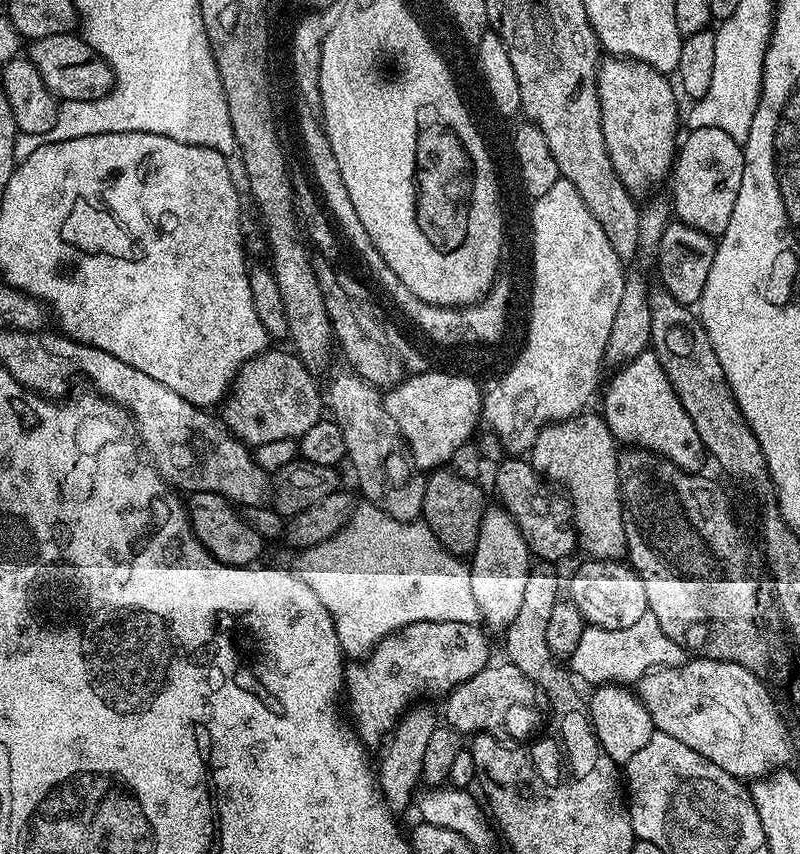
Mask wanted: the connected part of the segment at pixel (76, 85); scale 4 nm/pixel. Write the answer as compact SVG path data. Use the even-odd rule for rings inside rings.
M70 32L56 34L31 41L29 48L32 49L27 49L27 58L41 74L46 88L61 101L100 100L114 87L112 68L79 35Z

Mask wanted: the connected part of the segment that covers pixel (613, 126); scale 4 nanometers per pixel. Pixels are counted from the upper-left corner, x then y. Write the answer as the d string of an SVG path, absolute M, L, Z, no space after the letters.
M608 58L601 63L600 72L596 76L596 89L600 95L600 113L602 114L602 134L606 138L606 150L610 154L610 162L618 174L620 181L633 197L640 198L643 192L656 188L669 179L676 162L678 136L676 131L682 128L682 108L676 105L677 89L667 75L656 71L648 64L638 64L635 60Z

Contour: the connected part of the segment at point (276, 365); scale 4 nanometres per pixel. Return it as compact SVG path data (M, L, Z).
M265 350L257 354L252 360L247 360L236 373L236 379L232 381L228 395L222 401L224 416L222 423L237 440L249 446L255 446L262 442L278 442L278 438L296 440L310 430L322 419L326 404L322 399L322 388L316 385L317 377L309 372L308 368L296 355L295 351L272 352Z

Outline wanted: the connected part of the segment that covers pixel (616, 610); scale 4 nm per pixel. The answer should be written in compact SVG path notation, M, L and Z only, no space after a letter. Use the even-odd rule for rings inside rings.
M595 558L585 561L577 568L570 580L568 596L589 625L602 629L626 629L634 626L639 618L649 613L646 586L629 565L621 561Z

